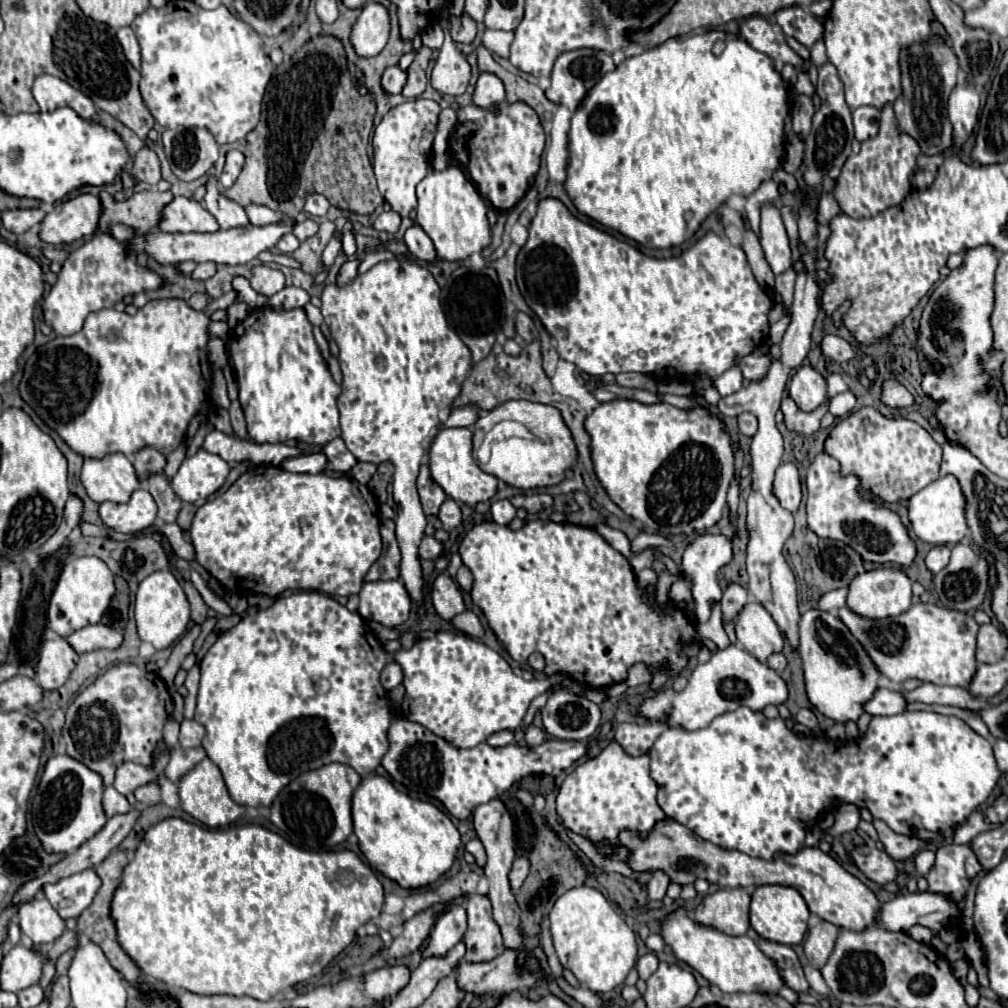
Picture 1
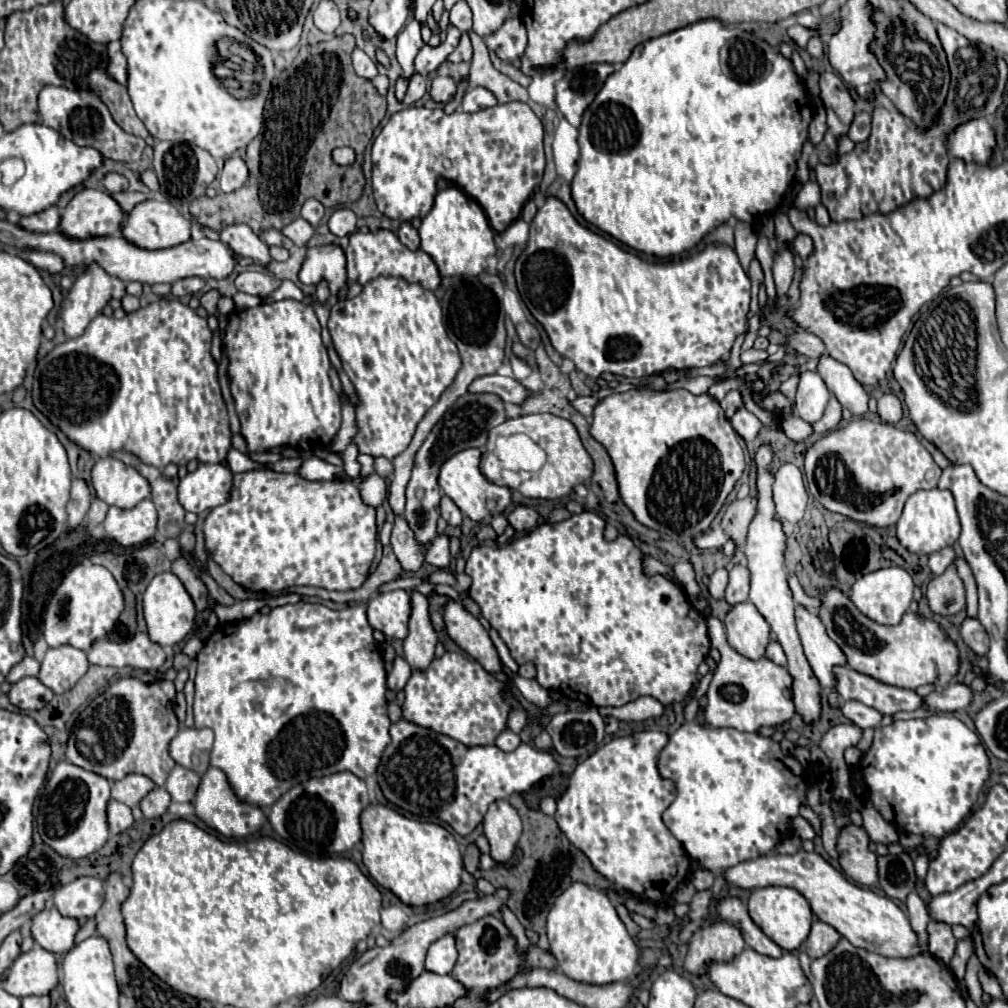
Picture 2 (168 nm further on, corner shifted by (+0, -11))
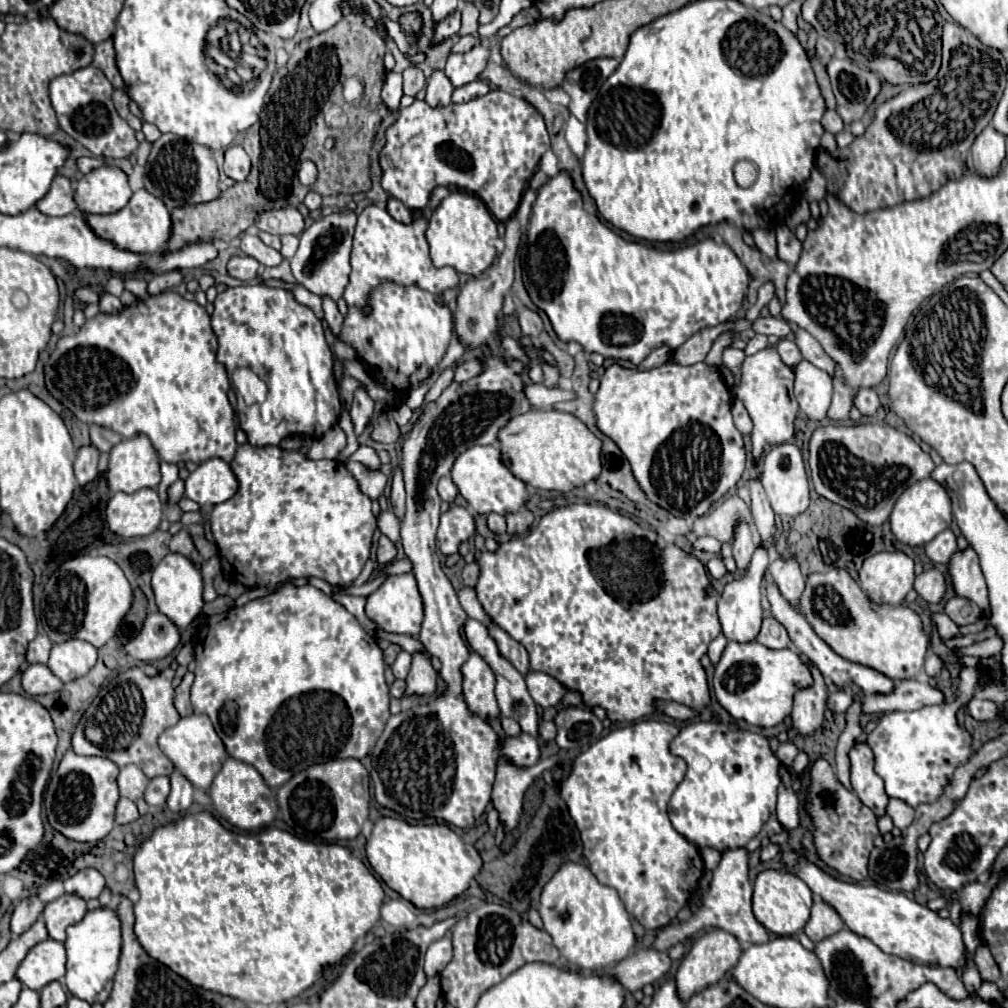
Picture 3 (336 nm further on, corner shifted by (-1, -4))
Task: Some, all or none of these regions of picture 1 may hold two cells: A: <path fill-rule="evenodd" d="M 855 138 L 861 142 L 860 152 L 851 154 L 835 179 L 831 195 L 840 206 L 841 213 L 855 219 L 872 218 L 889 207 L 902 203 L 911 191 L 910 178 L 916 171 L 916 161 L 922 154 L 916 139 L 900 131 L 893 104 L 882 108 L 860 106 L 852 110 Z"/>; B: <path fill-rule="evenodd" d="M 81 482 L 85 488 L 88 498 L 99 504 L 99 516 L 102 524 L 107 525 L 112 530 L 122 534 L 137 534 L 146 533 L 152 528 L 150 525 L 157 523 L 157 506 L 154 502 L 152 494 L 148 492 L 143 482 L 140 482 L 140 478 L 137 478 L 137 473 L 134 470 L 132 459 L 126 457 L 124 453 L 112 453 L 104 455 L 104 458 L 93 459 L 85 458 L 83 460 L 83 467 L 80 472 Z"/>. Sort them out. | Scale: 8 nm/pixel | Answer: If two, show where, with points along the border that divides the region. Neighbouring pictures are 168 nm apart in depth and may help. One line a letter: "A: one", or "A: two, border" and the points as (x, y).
A: two, border (879, 108), (879, 121), (876, 133), (860, 141)
B: two, border (143, 484), (131, 493), (126, 502), (119, 503), (112, 500), (104, 500), (98, 503)

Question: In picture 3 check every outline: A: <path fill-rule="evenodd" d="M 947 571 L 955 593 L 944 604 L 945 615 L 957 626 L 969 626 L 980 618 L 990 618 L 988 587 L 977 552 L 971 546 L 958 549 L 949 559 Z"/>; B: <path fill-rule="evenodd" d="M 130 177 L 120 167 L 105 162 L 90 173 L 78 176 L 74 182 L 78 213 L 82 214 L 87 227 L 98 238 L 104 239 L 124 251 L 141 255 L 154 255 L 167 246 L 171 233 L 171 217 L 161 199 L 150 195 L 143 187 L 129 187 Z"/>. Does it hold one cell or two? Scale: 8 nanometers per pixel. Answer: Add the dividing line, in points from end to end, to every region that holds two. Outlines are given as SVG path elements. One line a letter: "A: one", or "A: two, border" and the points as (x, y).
A: two, border (954, 596), (958, 595), (968, 598), (978, 608), (982, 617)
B: two, border (133, 188), (131, 196), (126, 203), (113, 212), (81, 213)

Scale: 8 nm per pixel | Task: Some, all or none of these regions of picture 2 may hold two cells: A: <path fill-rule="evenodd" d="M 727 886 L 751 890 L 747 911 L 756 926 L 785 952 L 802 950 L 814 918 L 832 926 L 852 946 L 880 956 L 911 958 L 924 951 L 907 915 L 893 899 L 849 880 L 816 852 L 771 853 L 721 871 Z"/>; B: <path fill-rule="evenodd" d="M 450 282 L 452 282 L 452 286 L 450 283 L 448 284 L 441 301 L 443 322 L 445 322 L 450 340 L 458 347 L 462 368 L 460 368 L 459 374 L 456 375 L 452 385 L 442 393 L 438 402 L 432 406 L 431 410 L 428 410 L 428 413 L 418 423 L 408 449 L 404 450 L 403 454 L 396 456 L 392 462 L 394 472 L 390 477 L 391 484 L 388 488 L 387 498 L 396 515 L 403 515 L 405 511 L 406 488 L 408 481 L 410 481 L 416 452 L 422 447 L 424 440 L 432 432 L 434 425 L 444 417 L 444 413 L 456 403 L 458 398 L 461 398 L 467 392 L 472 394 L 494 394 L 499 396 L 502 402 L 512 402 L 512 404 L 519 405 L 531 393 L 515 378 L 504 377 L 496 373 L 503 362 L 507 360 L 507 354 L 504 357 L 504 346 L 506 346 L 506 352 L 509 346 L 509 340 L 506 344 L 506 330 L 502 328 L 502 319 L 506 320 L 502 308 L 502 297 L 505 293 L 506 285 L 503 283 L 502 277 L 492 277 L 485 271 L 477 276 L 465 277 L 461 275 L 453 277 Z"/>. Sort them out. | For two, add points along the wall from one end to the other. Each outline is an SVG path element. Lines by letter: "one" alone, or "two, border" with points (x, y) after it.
A: two, border (752, 891), (757, 887), (768, 885), (793, 887), (806, 900), (814, 917)
B: two, border (496, 374), (491, 373), (478, 377), (467, 388), (469, 391)

